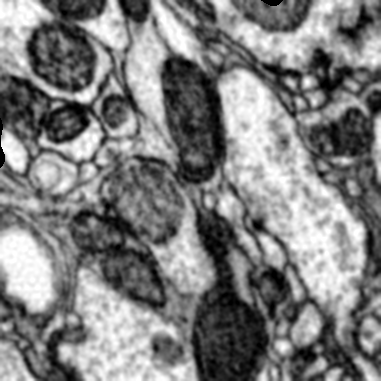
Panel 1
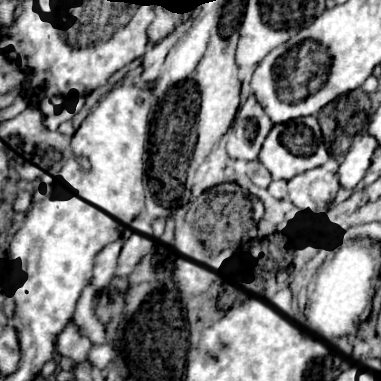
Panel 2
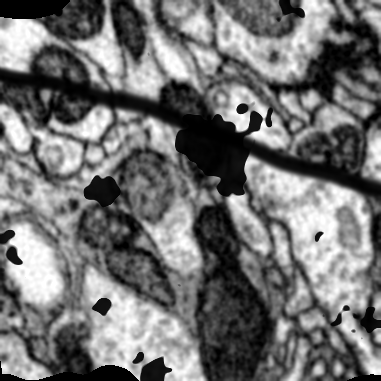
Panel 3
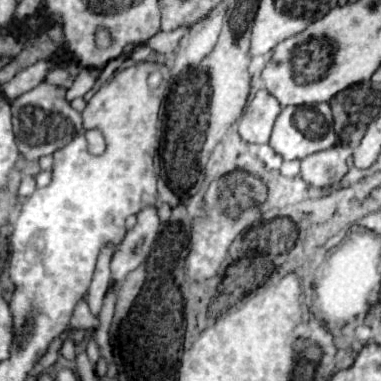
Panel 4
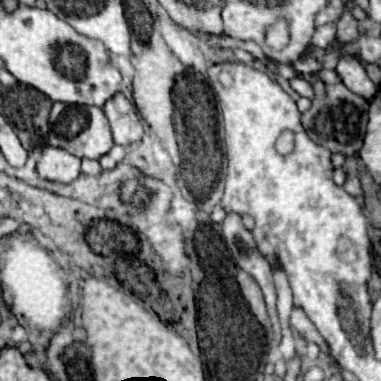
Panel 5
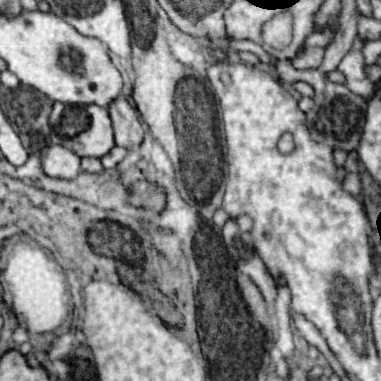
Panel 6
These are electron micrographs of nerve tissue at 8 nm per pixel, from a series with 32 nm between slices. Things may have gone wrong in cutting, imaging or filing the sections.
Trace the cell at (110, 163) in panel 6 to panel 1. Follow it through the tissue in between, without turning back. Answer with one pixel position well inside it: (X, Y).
(107, 153)

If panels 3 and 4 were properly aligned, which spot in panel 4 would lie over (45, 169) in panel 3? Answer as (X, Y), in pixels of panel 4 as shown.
(339, 184)

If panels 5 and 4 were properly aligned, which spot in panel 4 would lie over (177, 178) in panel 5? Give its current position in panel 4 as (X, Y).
(203, 178)

